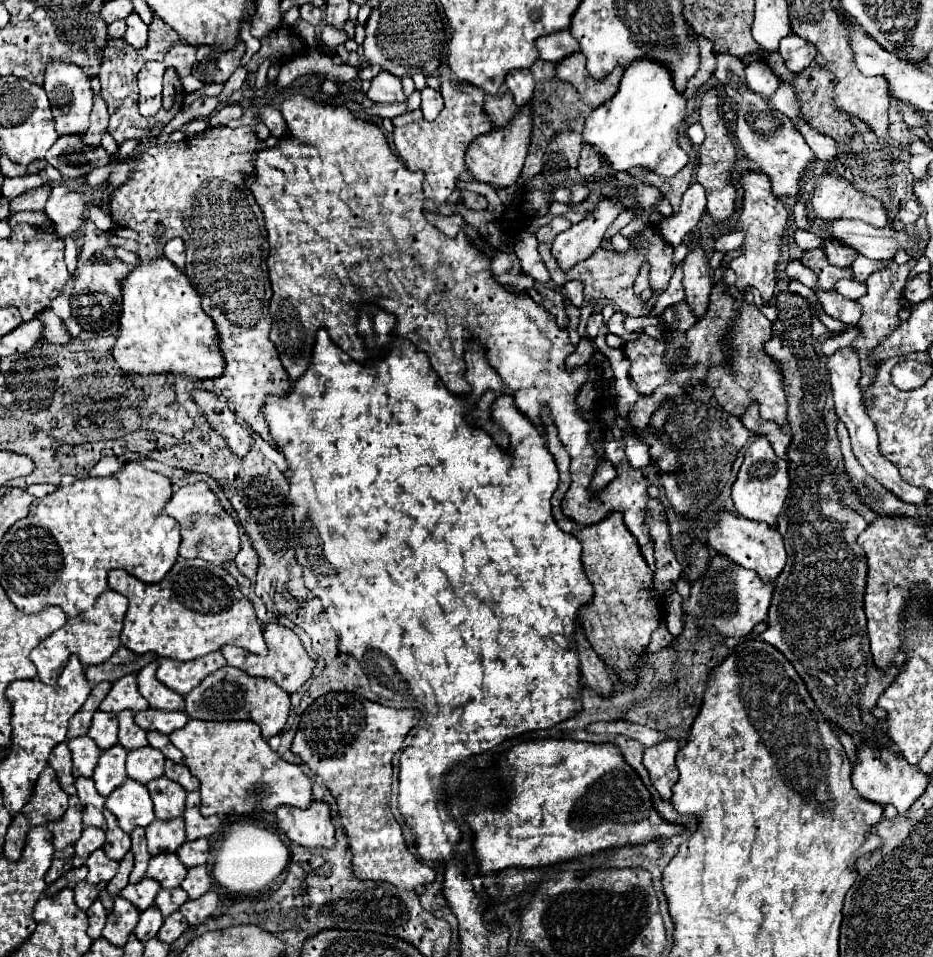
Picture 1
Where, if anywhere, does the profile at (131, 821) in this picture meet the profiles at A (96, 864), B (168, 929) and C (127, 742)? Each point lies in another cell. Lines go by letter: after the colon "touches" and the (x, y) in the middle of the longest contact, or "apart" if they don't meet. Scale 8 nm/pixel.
A: apart
B: apart
C: apart

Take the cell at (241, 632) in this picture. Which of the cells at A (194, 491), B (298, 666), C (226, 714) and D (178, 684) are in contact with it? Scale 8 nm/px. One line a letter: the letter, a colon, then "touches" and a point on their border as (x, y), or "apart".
A: touches (212, 562)
B: touches (265, 644)
C: apart
D: touches (188, 660)

